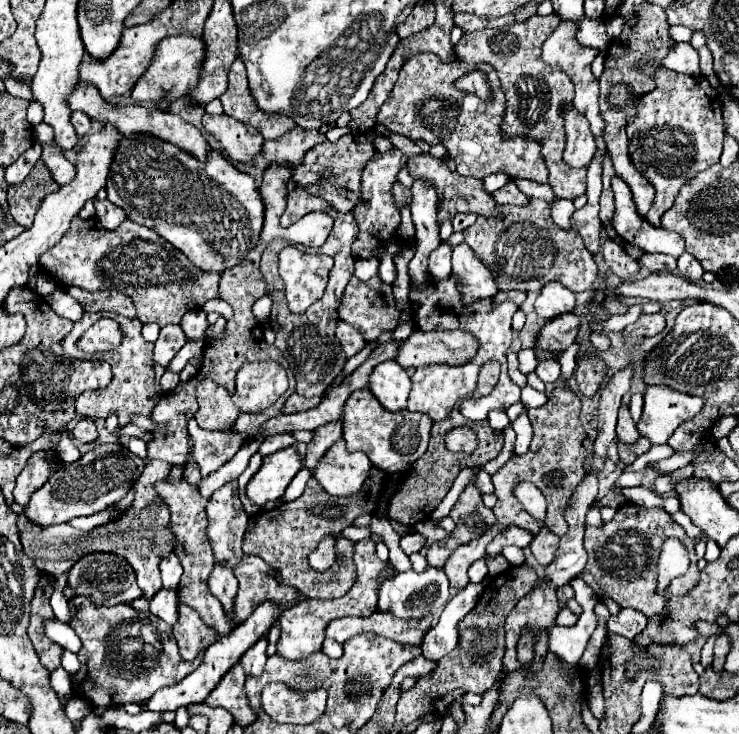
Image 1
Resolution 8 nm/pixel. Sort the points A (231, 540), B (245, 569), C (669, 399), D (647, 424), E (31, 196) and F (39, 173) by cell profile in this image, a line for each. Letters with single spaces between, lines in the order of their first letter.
A
B
C D
E F

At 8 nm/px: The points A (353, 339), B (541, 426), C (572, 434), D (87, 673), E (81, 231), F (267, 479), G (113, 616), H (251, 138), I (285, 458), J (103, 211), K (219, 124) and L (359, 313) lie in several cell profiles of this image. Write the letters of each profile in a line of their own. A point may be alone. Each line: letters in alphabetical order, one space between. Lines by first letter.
A
B C
D G
E
F I
H K
J
L

